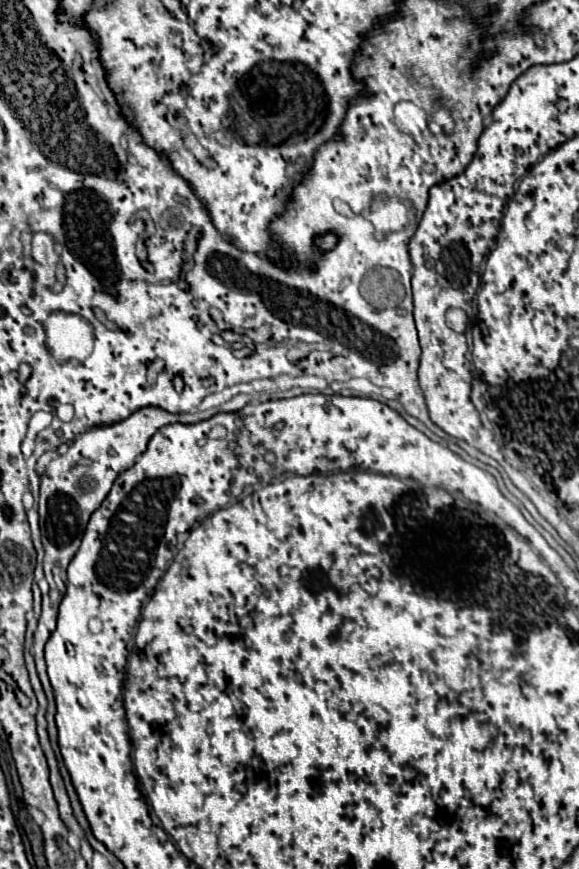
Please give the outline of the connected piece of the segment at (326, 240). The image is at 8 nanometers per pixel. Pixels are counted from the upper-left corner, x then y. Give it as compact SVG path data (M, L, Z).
M323 232L323 234L317 234L313 238L313 246L319 250L319 252L329 252L337 246L337 234L335 232Z

